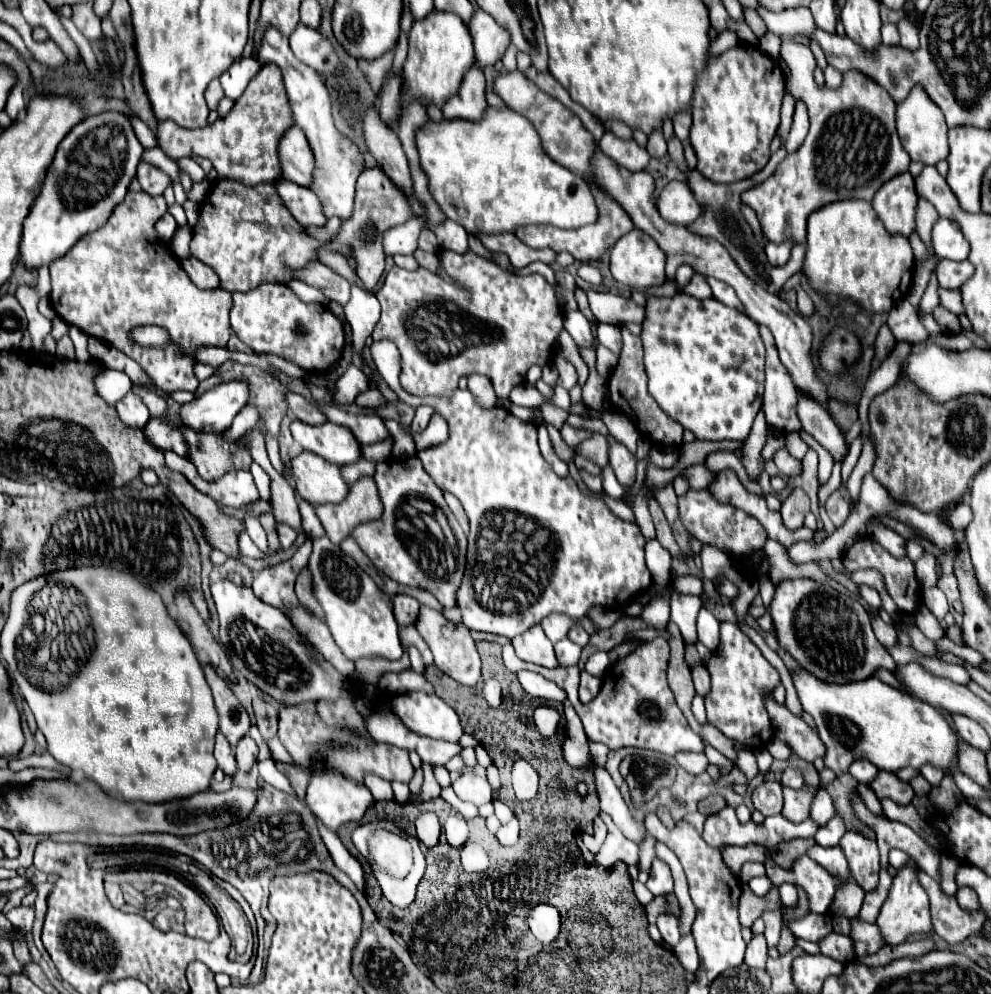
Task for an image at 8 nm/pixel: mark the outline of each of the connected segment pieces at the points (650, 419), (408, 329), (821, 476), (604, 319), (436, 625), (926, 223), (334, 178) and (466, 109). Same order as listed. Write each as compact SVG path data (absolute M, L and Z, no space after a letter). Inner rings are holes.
M628 329L622 331L624 337L624 347L620 353L620 361L610 377L610 401L616 409L620 409L624 415L628 415L634 423L638 423L638 431L646 437L652 439L652 443L658 445L682 445L682 425L674 423L674 419L670 419L662 409L658 409L658 403L654 403L654 397L648 393L648 377L644 371L644 363L642 363L642 343L640 337L632 335Z
M442 249L438 257L440 267L452 279L468 287L468 293L444 281L440 275L428 271L426 267L408 271L394 265L388 271L380 291L376 291L376 299L382 305L382 315L372 331L372 339L388 339L396 343L402 355L402 367L406 369L402 371L400 383L408 393L450 397L458 389L458 379L462 375L482 373L492 379L498 397L508 397L516 385L526 381L526 373L532 365L548 365L554 355L556 339L564 327L556 289L540 273L532 273L526 277L512 275L500 269L496 263L476 255L474 251L454 253L452 249ZM452 323L458 323L462 327L462 335L454 333Z
M798 431L800 433L800 437L806 441L809 447L812 447L818 454L819 463L818 463L818 481L820 486L824 486L830 475L832 473L832 468L834 466L834 459L832 455L822 447L815 439L812 439L806 431Z
M590 289L588 301L590 301L592 313L596 315L596 319L600 323L620 325L620 323L626 323L626 321L642 323L642 319L644 319L644 307L636 305L632 299L622 297L622 295Z
M420 607L418 613L418 623L414 623L418 633L422 635L422 639L428 643L430 651L434 653L434 663L440 671L444 671L446 675L450 675L454 681L466 685L466 687L474 687L480 677L482 677L482 661L480 655L476 651L474 639L470 637L470 631L460 623L452 623L448 621L442 613L430 609L430 607Z
M918 199L918 211L916 211L916 231L920 235L920 239L924 241L924 245L928 247L930 255L934 255L934 249L930 247L930 227L934 227L934 221L938 221L938 213L934 211L934 207L930 207L930 203L926 203L926 199Z
M266 25L262 33L262 41L258 47L258 61L274 61L284 75L284 87L288 95L288 103L292 109L294 125L300 127L310 143L310 149L314 153L314 179L310 183L310 189L318 195L322 203L322 211L326 217L340 217L350 219L352 215L352 201L354 201L354 187L358 175L366 169L364 167L364 155L362 151L346 137L342 135L332 119L330 113L330 95L324 85L324 79L318 71L312 67L306 67L288 45L288 37L284 37L276 27Z
M472 67L462 81L458 95L450 97L442 107L446 119L470 119L478 121L486 113L486 79L482 69Z

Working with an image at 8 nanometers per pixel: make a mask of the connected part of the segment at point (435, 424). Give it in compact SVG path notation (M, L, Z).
M438 413L432 415L428 427L418 435L418 433L412 433L414 435L414 441L416 441L416 449L424 449L424 447L430 447L430 445L438 445L442 441L448 439L448 425L446 425L446 419Z

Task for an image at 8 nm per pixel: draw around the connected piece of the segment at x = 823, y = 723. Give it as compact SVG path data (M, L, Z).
M800 671L794 677L794 685L802 709L812 715L818 733L826 743L828 751L824 765L838 777L848 771L854 759L870 759L882 771L898 771L904 767L920 769L924 765L932 765L946 775L956 775L960 771L958 747L962 737L948 725L946 717L928 703L910 699L904 691L886 685L876 677L834 685L816 679L808 671Z

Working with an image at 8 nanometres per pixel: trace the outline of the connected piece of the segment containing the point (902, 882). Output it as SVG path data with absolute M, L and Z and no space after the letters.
M910 857L906 865L902 865L898 869L898 875L894 877L894 883L892 883L892 889L890 889L890 895L888 899L884 901L882 905L882 911L876 919L876 925L880 927L882 935L884 935L884 941L888 945L898 945L902 941L906 941L906 937L910 933L924 933L924 935L932 935L934 927L930 923L930 909L928 909L928 895L924 891L924 887L918 883L918 863Z

